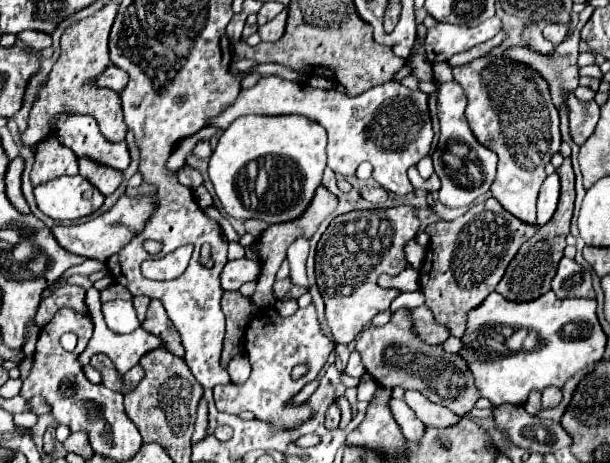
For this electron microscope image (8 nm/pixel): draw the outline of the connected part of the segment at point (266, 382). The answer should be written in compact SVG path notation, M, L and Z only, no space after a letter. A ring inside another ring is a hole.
M309 305L307 309L299 309L293 317L283 319L277 315L274 308L260 309L257 317L247 325L245 331L245 353L251 361L251 377L243 385L217 385L213 387L215 407L223 413L241 413L253 411L257 419L275 423L277 427L295 427L301 421L311 417L311 409L295 405L285 407L285 403L303 389L309 381L317 377L321 367L325 365L329 353L335 349L335 343L321 333L315 307ZM295 365L307 365L307 373L301 379L293 379L291 371Z

